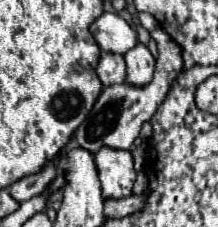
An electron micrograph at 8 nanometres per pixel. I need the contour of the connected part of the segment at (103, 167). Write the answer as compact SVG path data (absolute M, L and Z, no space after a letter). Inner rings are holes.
M100 148L96 152L96 168L104 198L126 198L132 194L136 172L132 166L130 150Z

